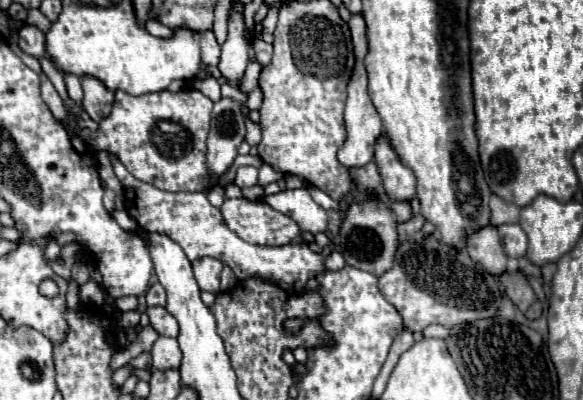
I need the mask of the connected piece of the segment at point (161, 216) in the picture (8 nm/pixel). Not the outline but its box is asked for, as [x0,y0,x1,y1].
[110,155,324,291]

